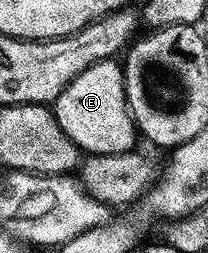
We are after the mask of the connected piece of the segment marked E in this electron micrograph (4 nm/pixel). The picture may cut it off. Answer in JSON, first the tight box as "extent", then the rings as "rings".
{"extent":[54,60,138,154],"rings":[[[119,60],[99,61],[86,67],[86,71],[82,71],[82,75],[74,78],[62,95],[58,95],[54,112],[62,131],[66,131],[85,154],[130,153],[137,148],[138,130],[128,109],[124,71]]]}

